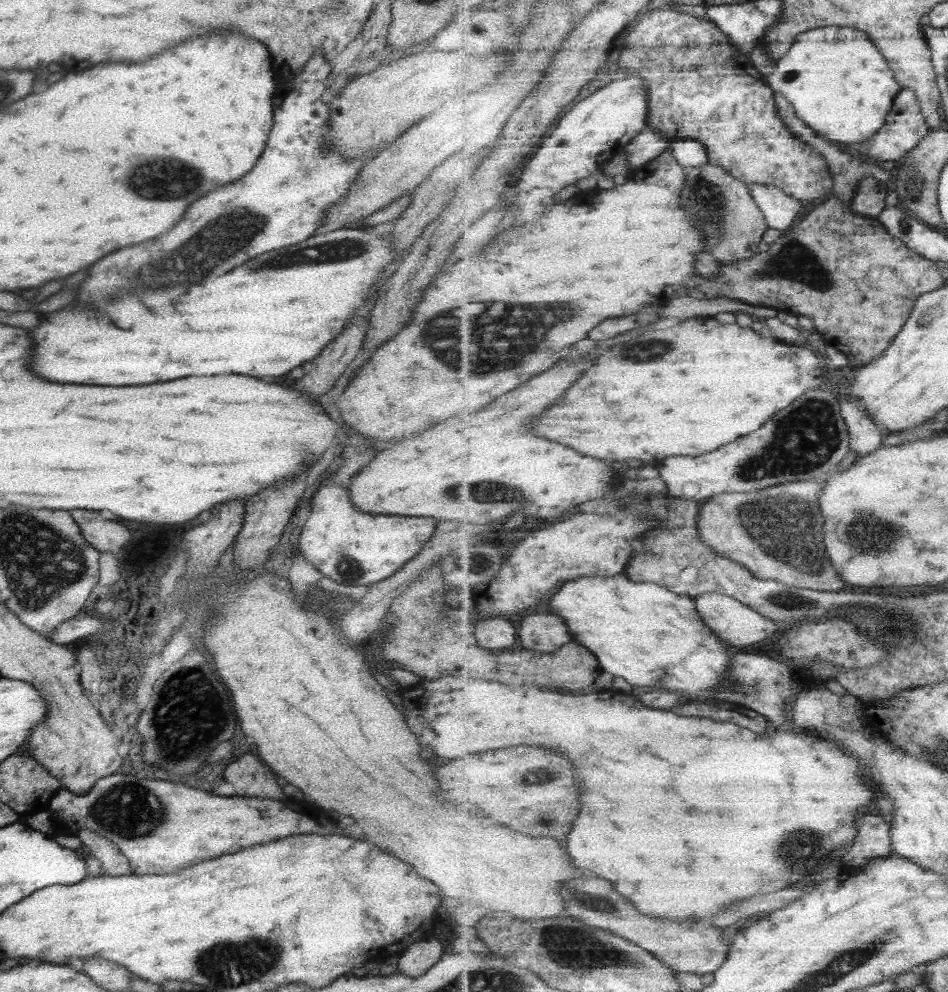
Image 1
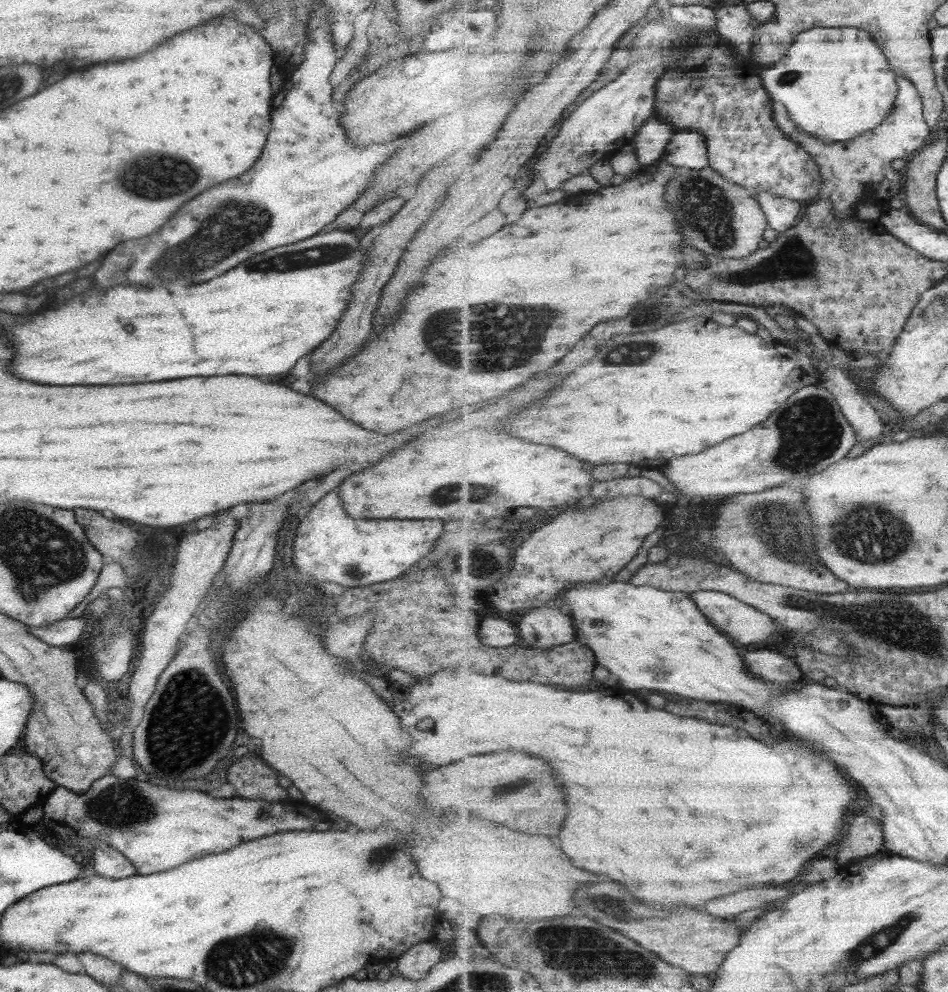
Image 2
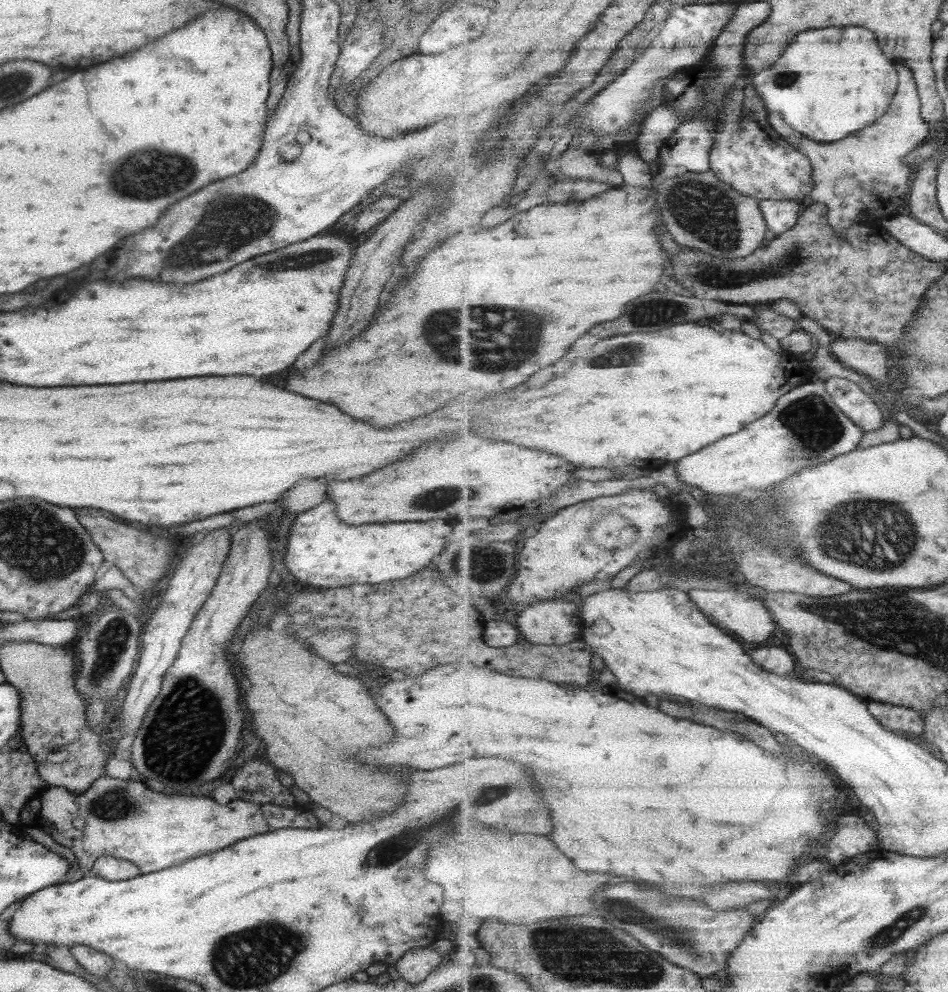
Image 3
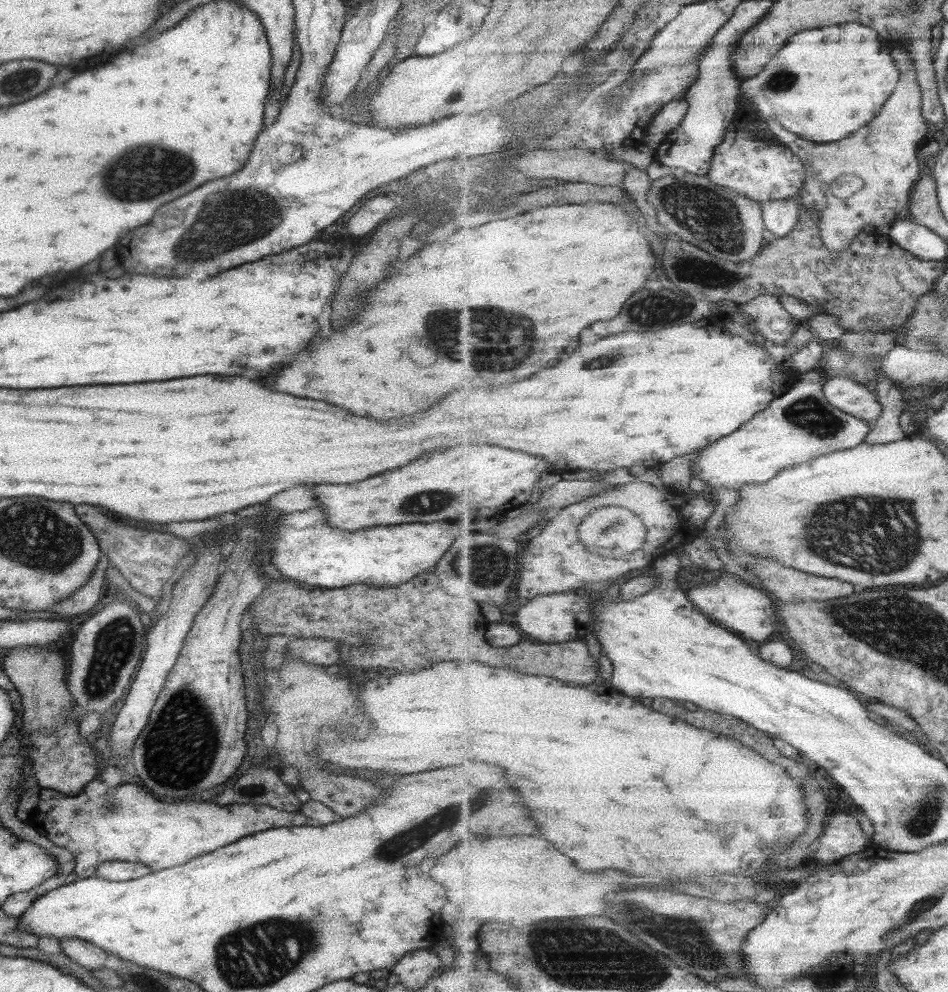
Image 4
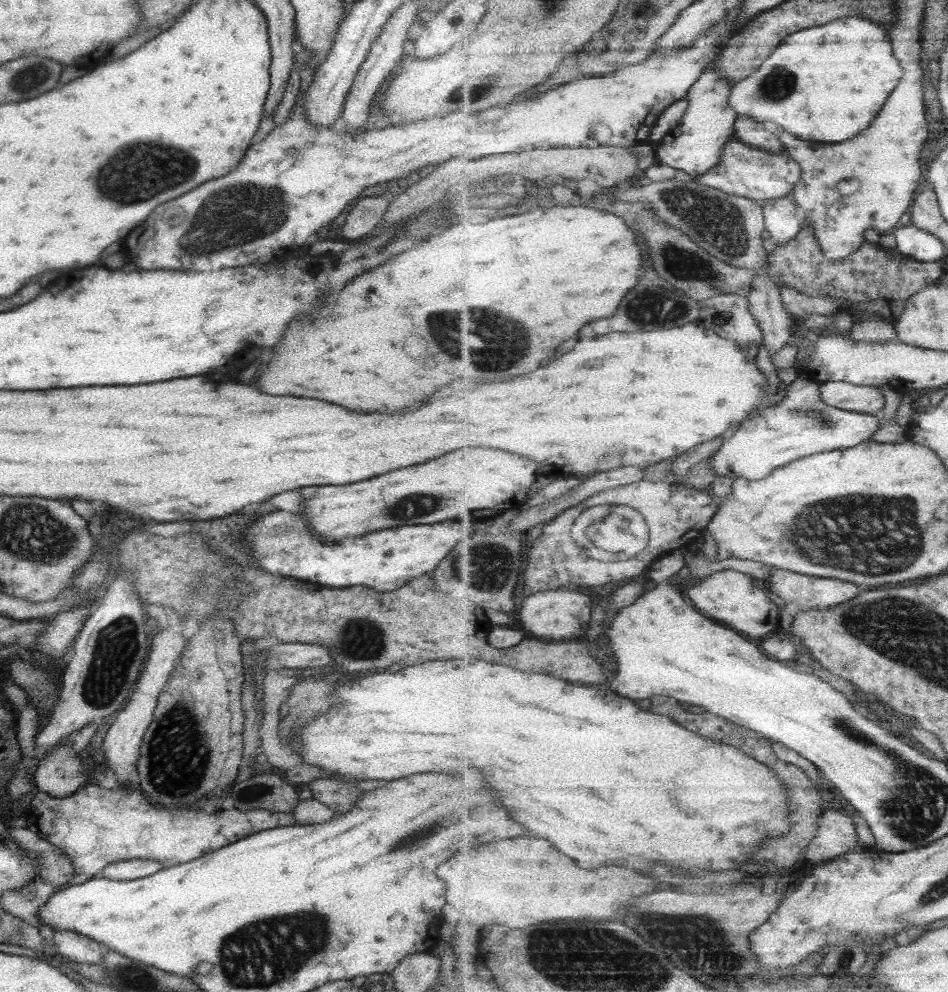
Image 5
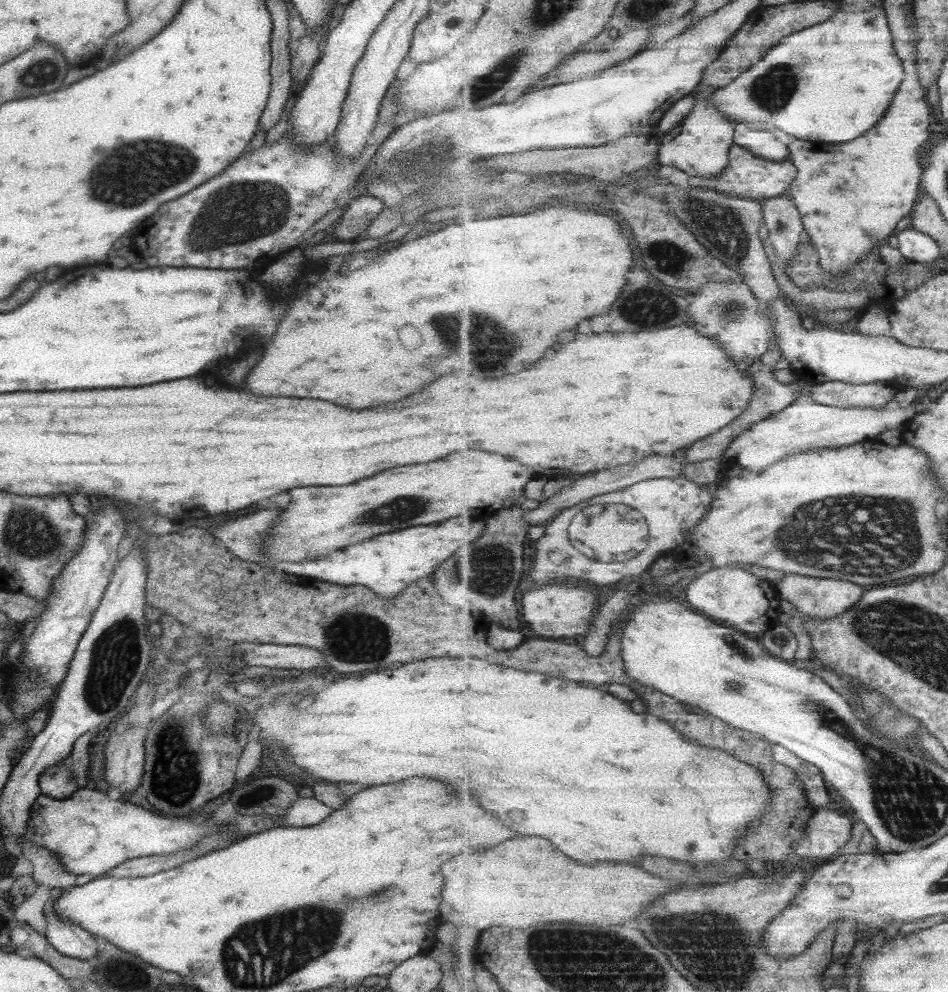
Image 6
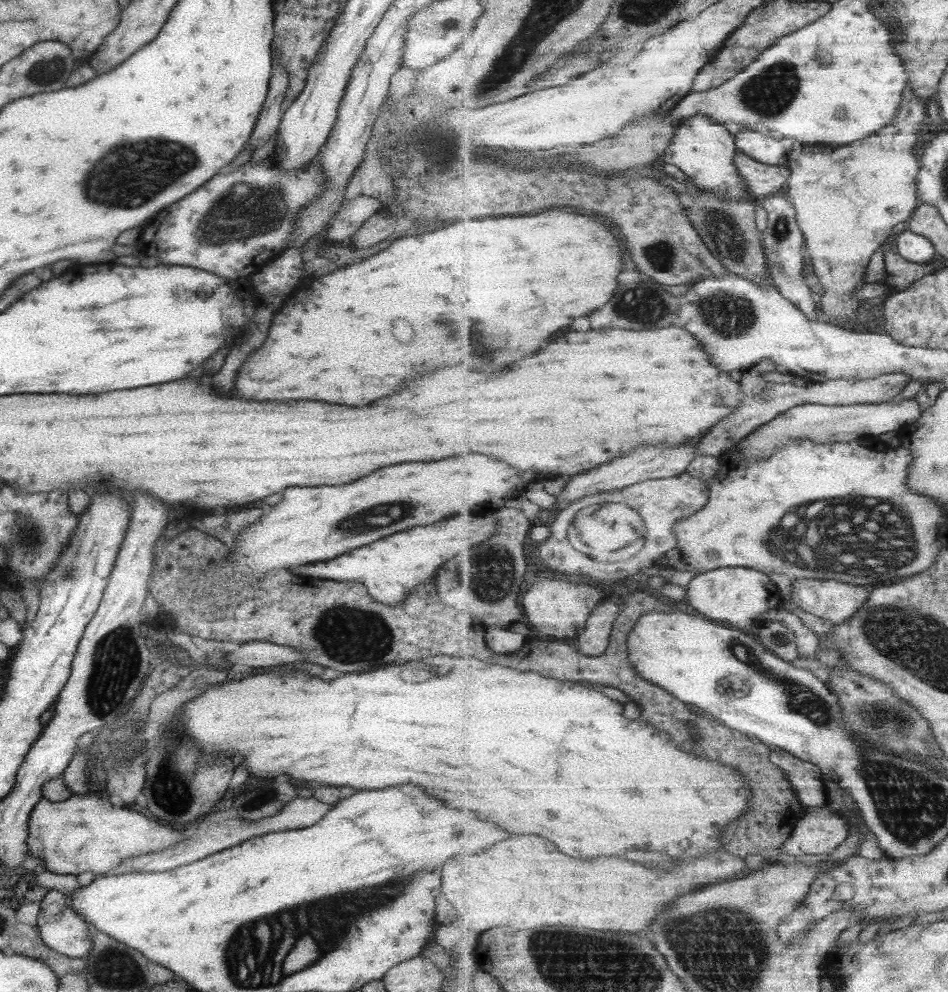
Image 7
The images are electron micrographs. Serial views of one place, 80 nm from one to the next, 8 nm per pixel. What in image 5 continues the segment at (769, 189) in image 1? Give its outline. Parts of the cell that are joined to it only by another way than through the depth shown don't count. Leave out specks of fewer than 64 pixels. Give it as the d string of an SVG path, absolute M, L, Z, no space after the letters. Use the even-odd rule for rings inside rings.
M791 196L762 203L766 230L778 244L789 242L803 228L799 220L800 206Z

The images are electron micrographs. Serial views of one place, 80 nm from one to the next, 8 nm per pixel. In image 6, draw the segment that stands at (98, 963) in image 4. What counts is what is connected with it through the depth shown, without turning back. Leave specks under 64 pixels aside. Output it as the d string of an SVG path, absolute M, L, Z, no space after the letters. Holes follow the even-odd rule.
M52 888L49 900L45 903L42 913L46 920L43 936L46 941L62 956L91 960L97 955L99 944L91 933L83 930L70 920L58 918L52 909L52 902L64 891L63 888Z

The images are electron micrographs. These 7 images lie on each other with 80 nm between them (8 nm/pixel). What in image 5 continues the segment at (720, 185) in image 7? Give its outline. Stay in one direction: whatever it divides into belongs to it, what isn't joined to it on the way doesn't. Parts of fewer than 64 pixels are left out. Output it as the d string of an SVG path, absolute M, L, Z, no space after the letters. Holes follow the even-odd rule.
M717 61L709 65L709 68L699 80L691 87L690 93L686 99L689 101L688 109L682 118L682 123L665 135L665 139L656 145L654 153L658 157L659 162L668 164L673 168L688 173L692 178L701 176L706 173L711 167L718 164L721 160L724 145L731 140L731 136L735 133L735 123L738 117L737 112L733 107L730 107L729 99L732 85L725 77L722 77L717 70Z

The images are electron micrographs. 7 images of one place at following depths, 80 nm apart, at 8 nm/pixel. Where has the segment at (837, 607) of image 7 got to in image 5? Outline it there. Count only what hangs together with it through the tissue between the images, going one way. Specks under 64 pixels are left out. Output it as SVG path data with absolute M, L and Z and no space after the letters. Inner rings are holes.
M773 567L772 573L765 579L765 586L774 597L781 597L786 610L781 613L780 624L783 628L791 629L795 615L799 612L809 612L809 610L827 610L833 606L841 606L844 602L850 601L859 596L859 586L854 582L847 582L836 578L821 578L815 575L799 574L790 570L783 570Z

